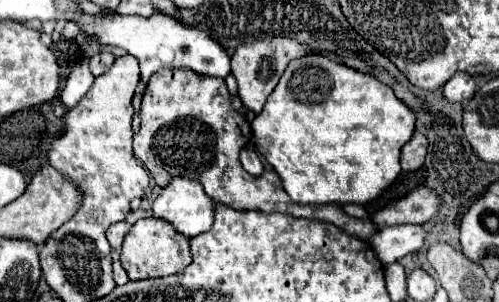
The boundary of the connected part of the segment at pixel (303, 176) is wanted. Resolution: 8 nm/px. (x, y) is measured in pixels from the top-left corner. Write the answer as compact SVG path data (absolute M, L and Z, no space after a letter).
M322 54L292 60L262 114L252 122L258 152L282 178L286 194L300 204L368 204L400 174L400 150L412 138L416 114L396 94L370 74Z

